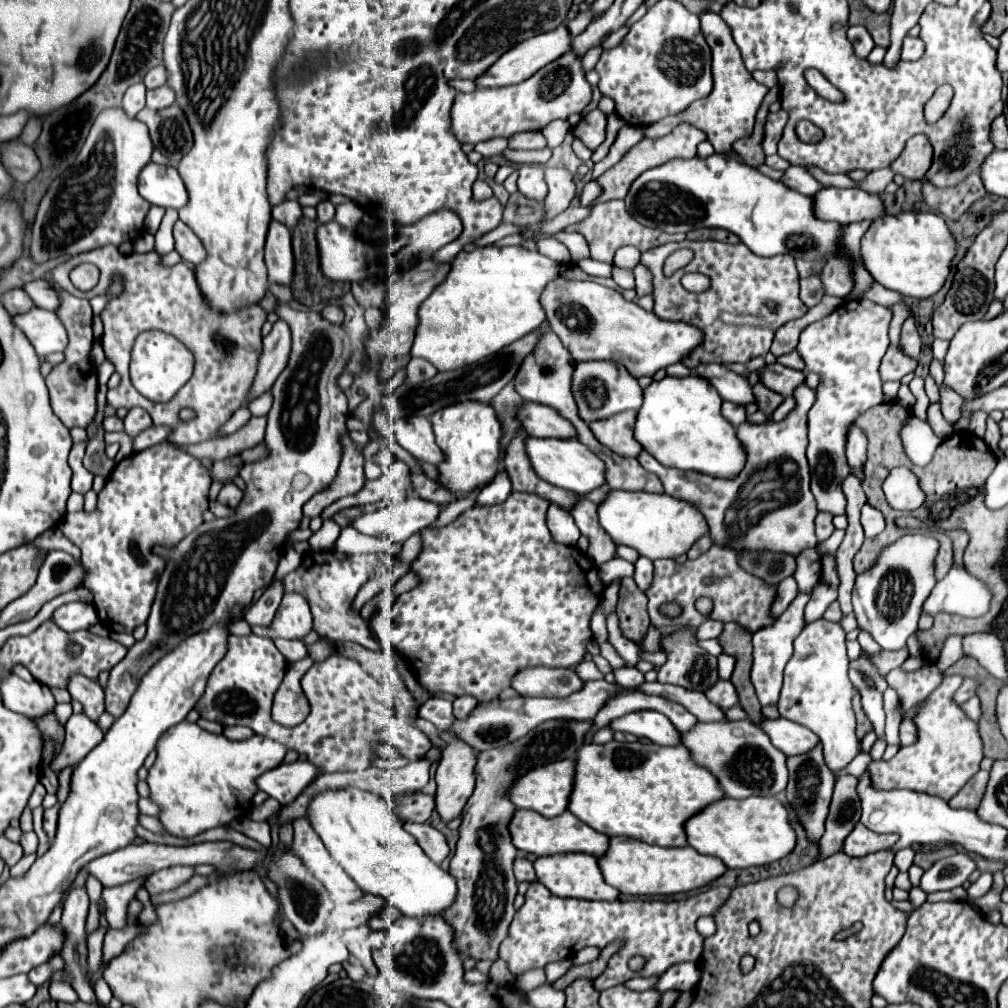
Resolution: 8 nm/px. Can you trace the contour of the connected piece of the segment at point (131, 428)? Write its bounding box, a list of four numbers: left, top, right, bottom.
[124,408,152,438]

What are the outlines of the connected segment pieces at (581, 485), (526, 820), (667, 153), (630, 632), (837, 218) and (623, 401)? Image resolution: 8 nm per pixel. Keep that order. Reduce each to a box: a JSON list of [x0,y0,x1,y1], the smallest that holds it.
[[524,436,606,496],[508,809,608,856],[594,124,706,204],[616,578,650,644],[814,188,884,224],[572,360,642,422]]

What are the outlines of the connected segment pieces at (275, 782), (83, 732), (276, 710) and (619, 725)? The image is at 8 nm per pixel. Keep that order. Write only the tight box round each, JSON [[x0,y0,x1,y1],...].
[[256,760,320,806],[50,714,104,774],[272,656,314,726],[610,710,678,746]]

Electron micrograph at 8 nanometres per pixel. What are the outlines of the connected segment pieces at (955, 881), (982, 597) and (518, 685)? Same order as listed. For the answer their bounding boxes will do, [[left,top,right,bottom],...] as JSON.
[[920,852,976,894],[922,566,990,616],[512,666,582,698]]

